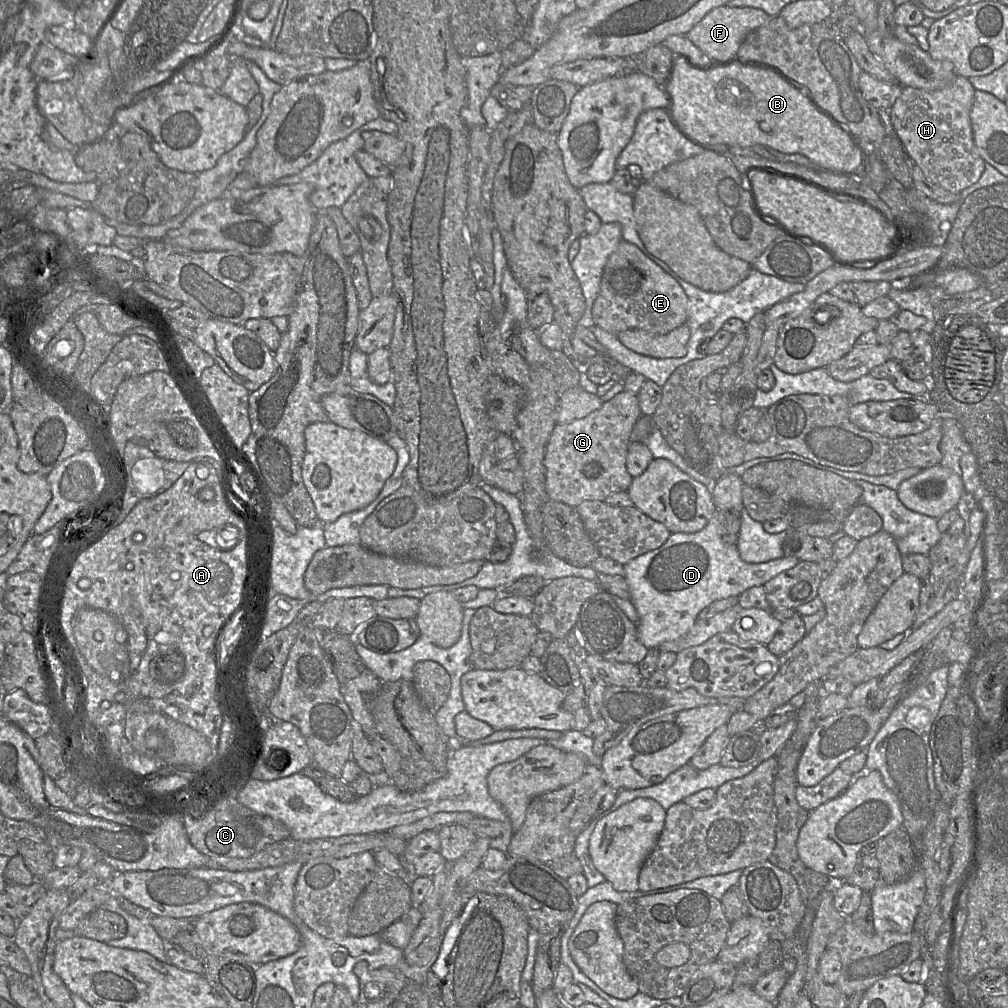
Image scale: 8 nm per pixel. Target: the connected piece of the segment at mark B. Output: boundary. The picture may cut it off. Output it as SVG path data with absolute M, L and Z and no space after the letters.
M679 59L673 69L669 91L674 100L674 115L682 129L706 144L751 147L755 144L778 150L782 158L776 162L799 162L805 159L831 172L863 175L865 154L846 132L837 127L800 87L789 83L769 69L731 64L708 71L692 68Z

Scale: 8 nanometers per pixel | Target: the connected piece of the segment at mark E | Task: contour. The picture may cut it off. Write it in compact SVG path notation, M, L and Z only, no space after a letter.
M622 240L604 268L600 292L592 306L595 326L613 335L639 329L667 334L687 321L688 297L681 285L636 245Z

